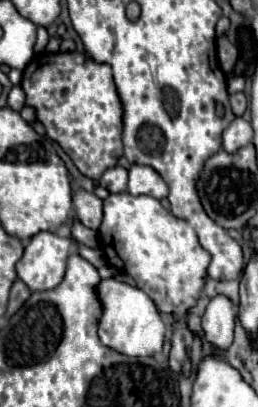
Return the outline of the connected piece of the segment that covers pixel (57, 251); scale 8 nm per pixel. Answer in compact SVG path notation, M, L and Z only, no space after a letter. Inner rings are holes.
M39 232L25 246L23 258L17 262L17 276L33 290L55 288L65 276L65 262L73 242L55 232Z

